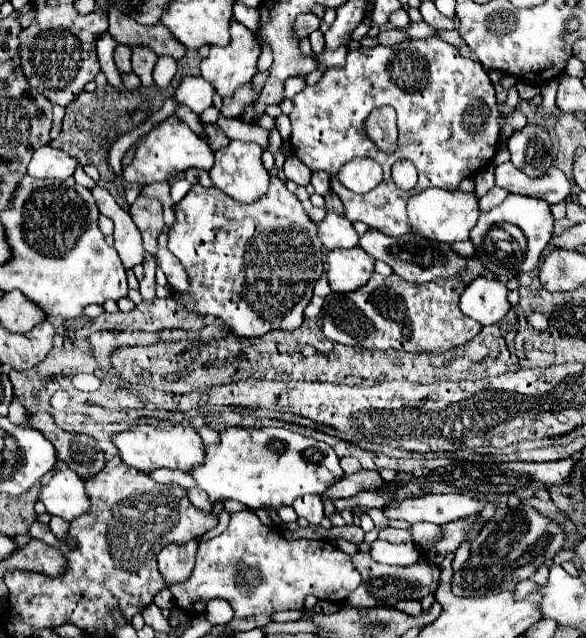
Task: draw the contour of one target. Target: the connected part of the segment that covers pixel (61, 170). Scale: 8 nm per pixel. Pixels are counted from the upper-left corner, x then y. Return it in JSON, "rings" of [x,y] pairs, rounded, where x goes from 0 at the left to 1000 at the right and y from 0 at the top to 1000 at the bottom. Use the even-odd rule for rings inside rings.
{"rings":[[[75,227],[58,237],[58,246],[48,259],[48,271],[58,281],[116,281],[126,274],[130,259],[133,252],[116,240]]]}

